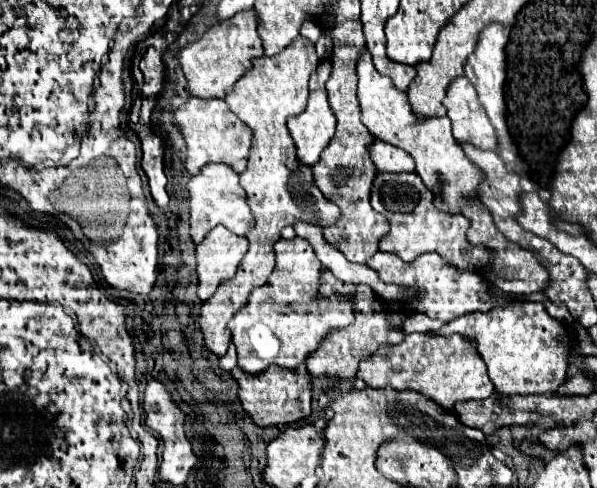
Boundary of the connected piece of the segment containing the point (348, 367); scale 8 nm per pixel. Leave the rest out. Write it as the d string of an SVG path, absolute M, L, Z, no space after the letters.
M324 270L320 276L320 296L330 296L334 292L346 294L346 296L354 296L354 312L356 312L356 322L330 332L320 348L316 352L312 352L312 356L308 356L306 366L308 372L312 376L328 376L328 378L338 378L338 380L354 380L356 372L358 372L358 364L362 360L366 360L368 356L372 356L372 352L376 352L376 348L382 346L392 346L392 344L400 344L400 340L406 338L404 330L396 330L390 326L388 320L388 312L386 312L386 304L382 298L378 298L370 286L356 286L356 284L344 284L338 278L332 276L330 270Z

